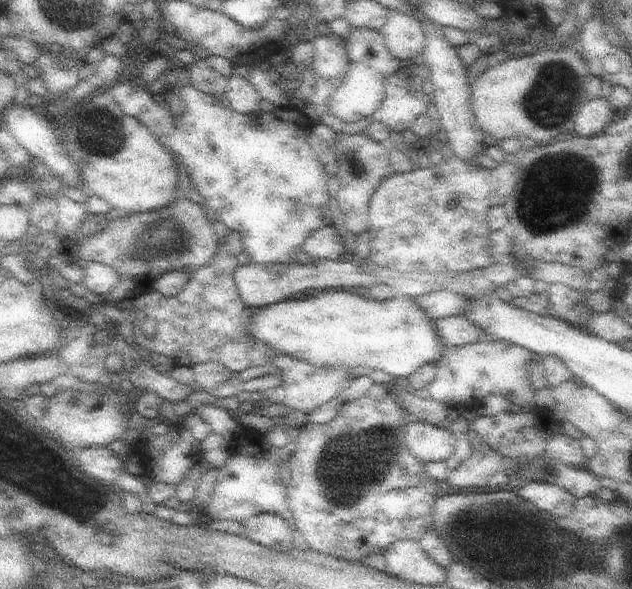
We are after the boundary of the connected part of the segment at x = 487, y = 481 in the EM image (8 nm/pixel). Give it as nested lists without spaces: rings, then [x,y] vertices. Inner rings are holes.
[[[471,423],[469,425],[466,434],[472,445],[472,454],[448,473],[448,483],[459,489],[513,486],[505,473],[502,455],[485,443]]]

